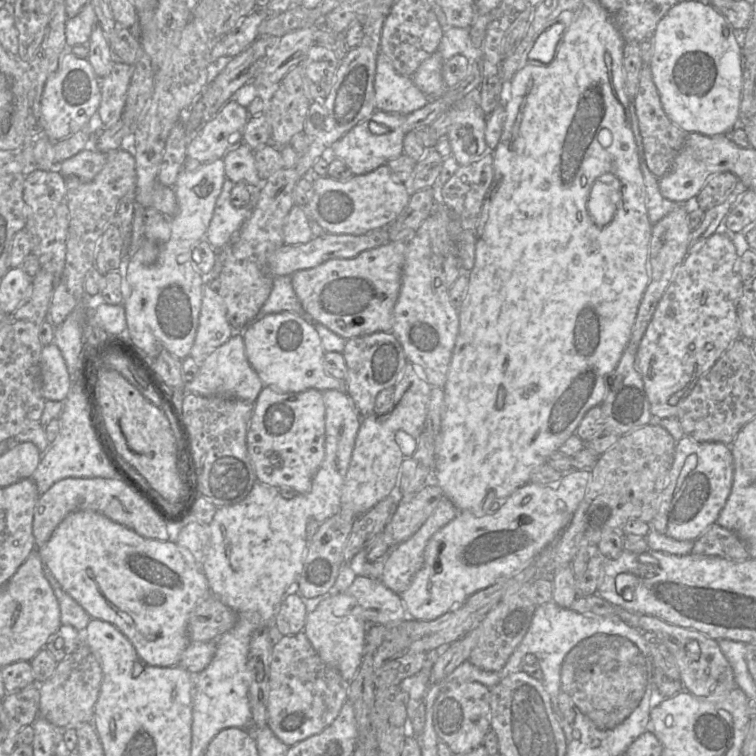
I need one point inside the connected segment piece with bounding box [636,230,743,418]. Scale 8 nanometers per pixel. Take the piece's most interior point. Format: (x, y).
(695, 322)

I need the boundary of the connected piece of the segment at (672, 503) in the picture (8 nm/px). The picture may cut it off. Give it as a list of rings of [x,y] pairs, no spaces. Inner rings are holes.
[[[684,436],[676,443],[673,463],[669,472],[668,482],[664,489],[657,514],[650,523],[656,531],[676,540],[695,540],[703,534],[717,518],[724,507],[732,489],[734,460],[730,445],[721,442],[699,442]],[[696,454],[698,462],[693,470],[685,465],[686,458]]]

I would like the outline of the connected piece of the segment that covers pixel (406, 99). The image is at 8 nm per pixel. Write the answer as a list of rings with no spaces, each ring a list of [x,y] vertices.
[[[381,51],[377,56],[374,91],[376,110],[393,114],[410,114],[421,109],[431,100],[414,84],[411,77],[398,74],[387,56]]]

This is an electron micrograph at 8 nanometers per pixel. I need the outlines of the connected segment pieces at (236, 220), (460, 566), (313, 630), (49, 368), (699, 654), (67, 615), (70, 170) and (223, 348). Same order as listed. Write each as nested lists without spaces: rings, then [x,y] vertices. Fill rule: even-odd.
[[[225,179],[205,234],[205,239],[216,251],[225,248],[231,242],[248,219],[258,199],[260,187],[248,187],[251,188],[252,194],[249,204],[241,208],[234,207],[230,201],[230,192],[234,185],[232,180]]]
[[[583,469],[579,471],[569,471],[567,473],[563,473],[563,477],[560,480],[560,482],[558,484],[554,484],[553,486],[540,485],[529,482],[521,486],[517,490],[515,490],[503,503],[503,505],[496,512],[492,514],[487,514],[484,516],[476,516],[469,510],[458,511],[456,517],[453,520],[451,520],[448,524],[443,526],[431,537],[424,551],[424,563],[422,567],[413,577],[409,587],[405,591],[400,593],[400,597],[406,609],[407,615],[415,620],[425,621],[425,620],[436,619],[439,616],[445,614],[446,612],[464,603],[467,600],[467,598],[472,594],[474,594],[475,592],[495,584],[500,578],[506,578],[512,576],[523,570],[549,544],[555,542],[556,539],[564,531],[564,529],[569,525],[574,516],[575,511],[577,510],[579,504],[581,503],[581,501],[585,496],[587,486],[591,477],[591,470],[592,469]]]
[[[327,593],[321,596],[325,597],[312,612],[307,614],[303,632],[320,659],[326,665],[338,671],[345,680],[350,681],[356,675],[364,655],[365,633],[366,630],[371,626],[368,624],[375,623],[366,623],[365,621],[358,619],[353,615],[336,616],[331,607],[331,597],[333,596],[333,593]]]
[[[54,343],[43,346],[40,366],[45,400],[65,400],[70,389],[70,377],[63,356]]]
[[[622,607],[615,608],[615,616],[627,625],[641,631],[654,633],[674,657],[680,681],[686,691],[698,698],[723,696],[736,688],[733,669],[721,652],[718,642],[694,629],[669,624],[657,617],[640,615]]]
[[[43,563],[42,569],[58,601],[61,625],[70,625],[79,632],[83,632],[91,617],[62,589],[46,564]]]
[[[95,138],[89,147],[64,160],[59,171],[65,176],[75,176],[84,181],[91,181],[102,170],[107,162],[108,154],[95,148]]]
[[[234,331],[226,343],[219,346],[200,364],[197,376],[192,381],[185,383],[183,389],[185,394],[231,397],[252,403],[256,401],[264,384],[246,357],[242,332]]]

